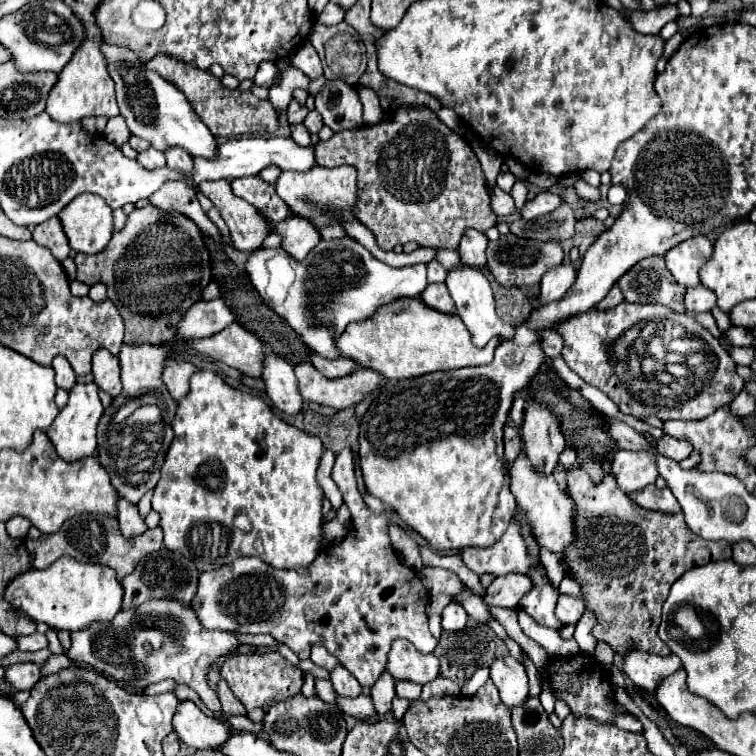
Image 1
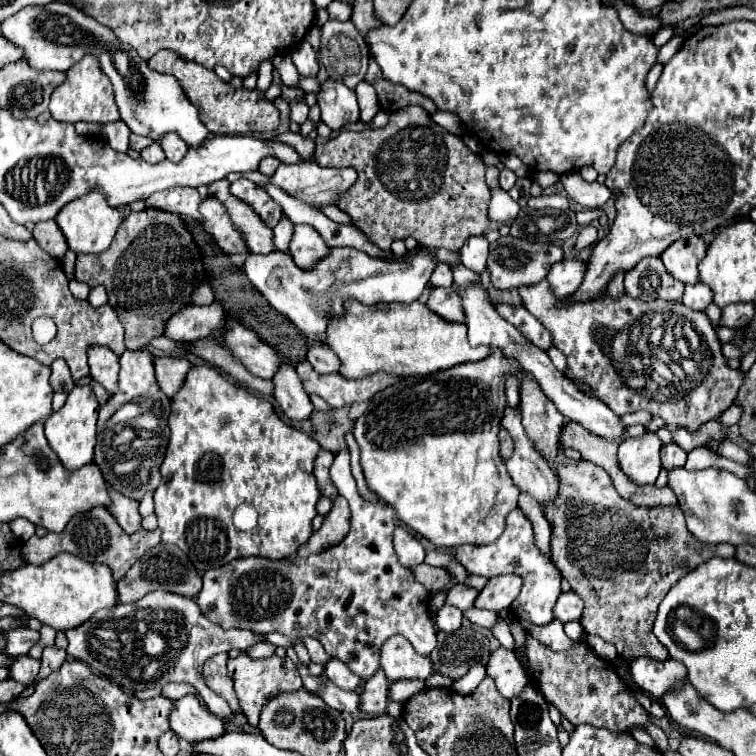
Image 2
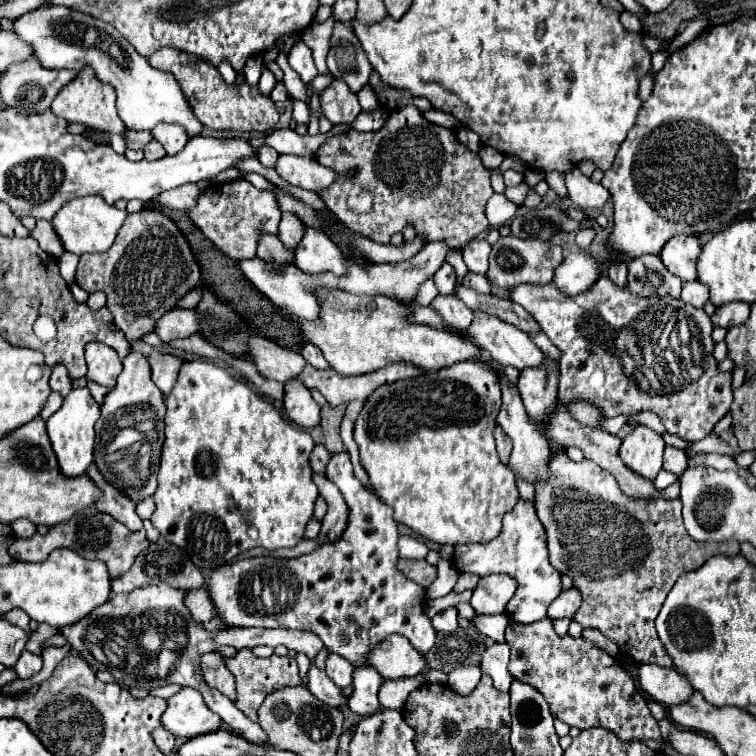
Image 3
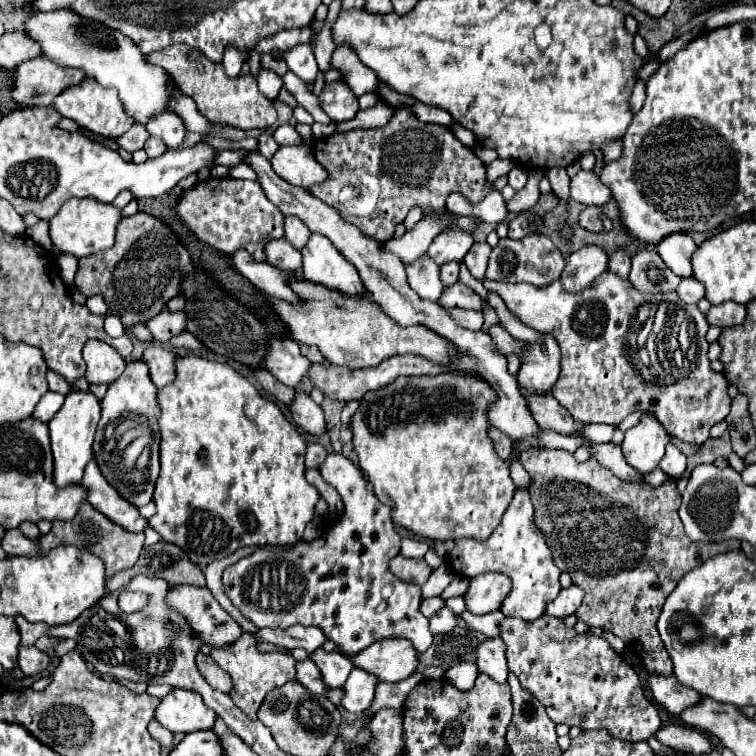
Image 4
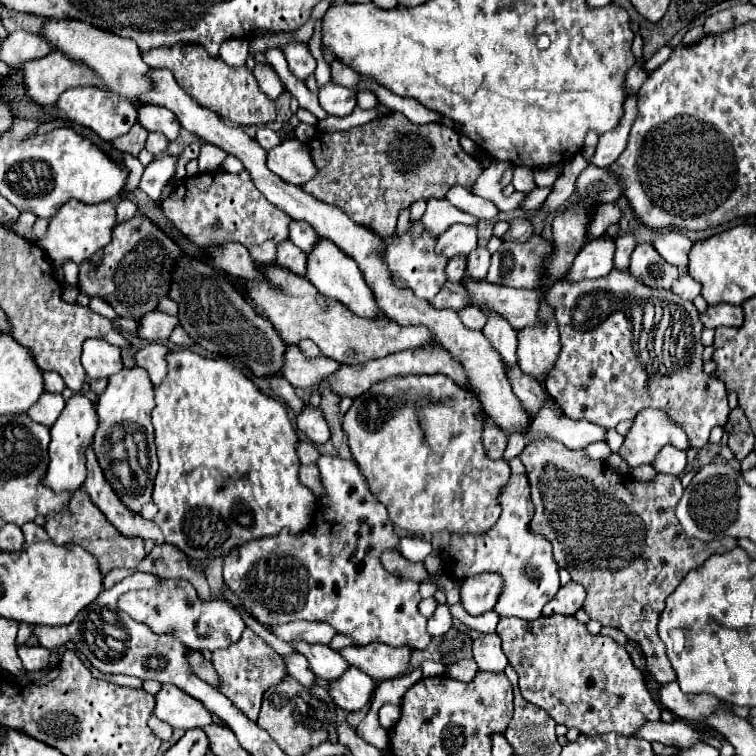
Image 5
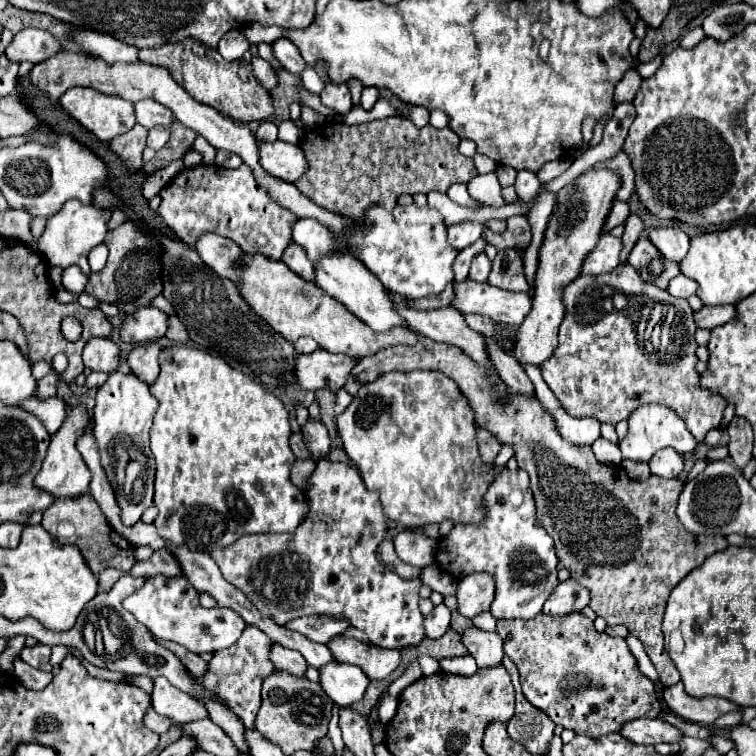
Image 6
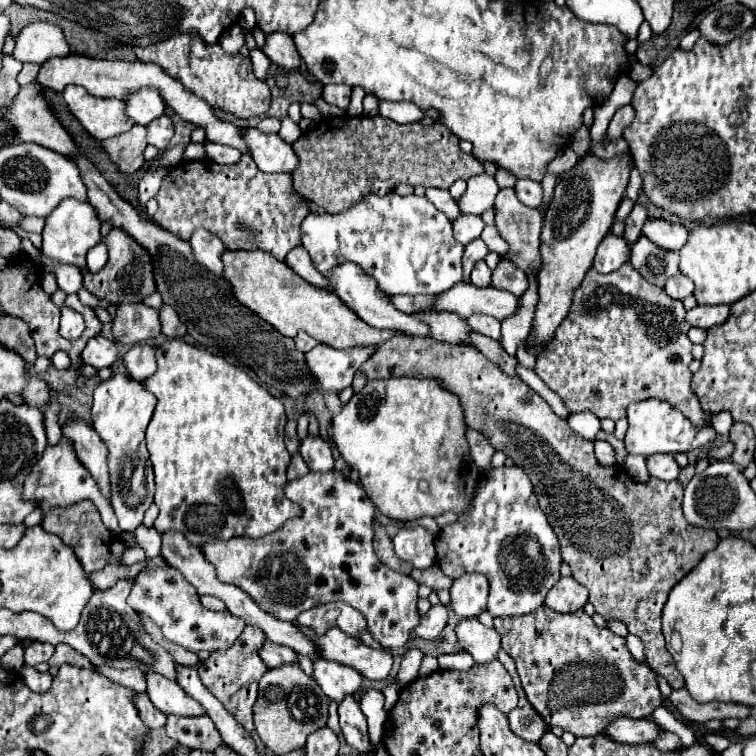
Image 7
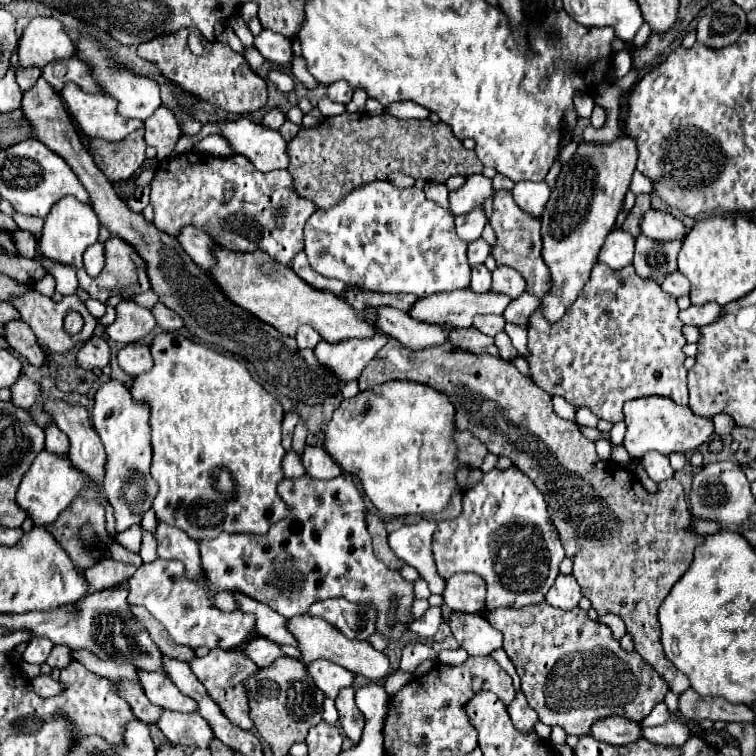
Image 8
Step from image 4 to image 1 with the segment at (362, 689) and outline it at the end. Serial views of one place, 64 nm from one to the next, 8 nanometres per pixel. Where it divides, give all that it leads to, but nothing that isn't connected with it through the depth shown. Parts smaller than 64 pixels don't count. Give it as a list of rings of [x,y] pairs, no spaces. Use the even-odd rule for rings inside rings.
[[[382,672],[380,678],[376,680],[376,684],[372,684],[370,696],[372,696],[372,704],[374,704],[378,714],[388,714],[390,712],[390,702],[396,696],[394,684],[396,682],[388,672]]]

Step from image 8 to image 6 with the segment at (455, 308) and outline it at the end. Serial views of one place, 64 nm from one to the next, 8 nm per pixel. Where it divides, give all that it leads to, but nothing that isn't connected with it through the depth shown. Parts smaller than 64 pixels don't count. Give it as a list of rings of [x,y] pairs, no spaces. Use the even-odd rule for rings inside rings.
[[[474,280],[454,282],[452,306],[460,314],[484,314],[500,324],[522,324],[532,308],[528,294],[508,292]]]

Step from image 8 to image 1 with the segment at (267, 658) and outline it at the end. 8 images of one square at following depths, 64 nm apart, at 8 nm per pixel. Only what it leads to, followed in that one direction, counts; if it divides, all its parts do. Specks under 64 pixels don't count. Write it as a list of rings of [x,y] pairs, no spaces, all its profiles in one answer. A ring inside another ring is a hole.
[[[362,692],[360,696],[356,698],[350,698],[350,696],[336,696],[336,706],[340,712],[348,714],[348,716],[354,716],[356,720],[364,720],[368,716],[374,716],[376,710],[372,706],[372,700],[366,692]]]

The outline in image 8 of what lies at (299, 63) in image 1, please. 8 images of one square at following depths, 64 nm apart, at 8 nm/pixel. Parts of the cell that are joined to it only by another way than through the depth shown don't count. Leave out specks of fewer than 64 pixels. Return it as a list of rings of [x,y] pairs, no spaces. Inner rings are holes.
[[[266,28],[254,36],[254,46],[256,50],[270,62],[280,64],[280,66],[288,66],[292,62],[292,44],[286,36],[280,36],[276,32],[268,32]]]

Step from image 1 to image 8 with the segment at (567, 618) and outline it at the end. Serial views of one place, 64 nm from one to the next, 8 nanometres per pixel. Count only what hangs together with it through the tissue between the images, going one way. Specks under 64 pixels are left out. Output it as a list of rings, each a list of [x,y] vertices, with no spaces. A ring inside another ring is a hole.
[[[558,574],[556,582],[546,594],[546,602],[562,610],[572,610],[574,606],[578,606],[580,598],[582,598],[582,592],[578,582],[572,576],[564,576],[564,574]]]

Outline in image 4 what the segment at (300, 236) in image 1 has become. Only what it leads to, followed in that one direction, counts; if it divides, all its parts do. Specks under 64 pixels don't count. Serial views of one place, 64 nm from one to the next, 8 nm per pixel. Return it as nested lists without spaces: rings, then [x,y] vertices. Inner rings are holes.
[[[312,234],[308,244],[302,248],[302,256],[304,256],[302,274],[310,282],[338,290],[348,298],[368,296],[354,264],[348,262],[328,238]]]

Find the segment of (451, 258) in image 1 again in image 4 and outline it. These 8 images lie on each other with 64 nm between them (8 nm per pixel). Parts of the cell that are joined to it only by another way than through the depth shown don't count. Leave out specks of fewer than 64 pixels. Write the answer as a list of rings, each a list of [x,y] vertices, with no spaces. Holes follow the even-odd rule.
[[[487,292],[487,294],[489,303],[495,309],[500,322],[514,338],[524,342],[535,342],[538,340],[540,333],[516,320],[497,294],[494,294],[494,292]]]

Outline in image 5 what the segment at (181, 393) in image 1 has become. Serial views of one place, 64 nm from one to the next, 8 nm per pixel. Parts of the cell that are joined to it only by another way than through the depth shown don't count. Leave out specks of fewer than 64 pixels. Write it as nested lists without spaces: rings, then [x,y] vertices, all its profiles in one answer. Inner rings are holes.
[[[156,342],[146,344],[142,350],[138,350],[134,354],[136,366],[144,368],[148,372],[154,386],[158,386],[166,376],[166,362],[164,362],[166,354],[168,354],[168,348],[164,344],[156,344]]]

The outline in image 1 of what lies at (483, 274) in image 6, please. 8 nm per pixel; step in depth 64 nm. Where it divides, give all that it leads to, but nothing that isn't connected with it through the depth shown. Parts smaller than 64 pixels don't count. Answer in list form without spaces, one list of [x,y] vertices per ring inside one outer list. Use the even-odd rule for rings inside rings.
[[[466,230],[466,234],[462,236],[462,242],[458,246],[462,264],[470,266],[470,268],[484,268],[486,266],[486,246],[488,246],[488,238],[482,232]]]

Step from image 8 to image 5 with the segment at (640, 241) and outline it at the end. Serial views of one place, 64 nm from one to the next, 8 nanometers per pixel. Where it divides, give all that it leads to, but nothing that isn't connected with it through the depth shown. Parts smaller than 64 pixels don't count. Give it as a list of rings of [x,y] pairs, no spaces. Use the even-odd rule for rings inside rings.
[[[638,244],[630,258],[630,272],[650,288],[670,290],[672,282],[680,276],[678,268],[666,264],[666,260],[656,252],[652,244]]]

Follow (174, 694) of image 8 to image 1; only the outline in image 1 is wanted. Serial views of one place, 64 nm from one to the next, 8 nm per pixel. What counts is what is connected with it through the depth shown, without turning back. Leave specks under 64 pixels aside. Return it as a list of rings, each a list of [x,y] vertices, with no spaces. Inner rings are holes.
[[[184,700],[176,708],[172,720],[180,740],[194,750],[210,750],[222,746],[230,738],[230,730],[218,718],[206,716],[194,702]]]

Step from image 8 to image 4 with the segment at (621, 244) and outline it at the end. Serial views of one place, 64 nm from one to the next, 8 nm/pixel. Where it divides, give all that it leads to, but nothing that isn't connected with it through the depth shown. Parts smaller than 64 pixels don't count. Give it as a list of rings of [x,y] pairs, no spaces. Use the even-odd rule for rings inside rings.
[[[586,244],[566,258],[566,268],[560,276],[560,282],[570,292],[582,292],[606,270],[608,270],[606,248]]]

